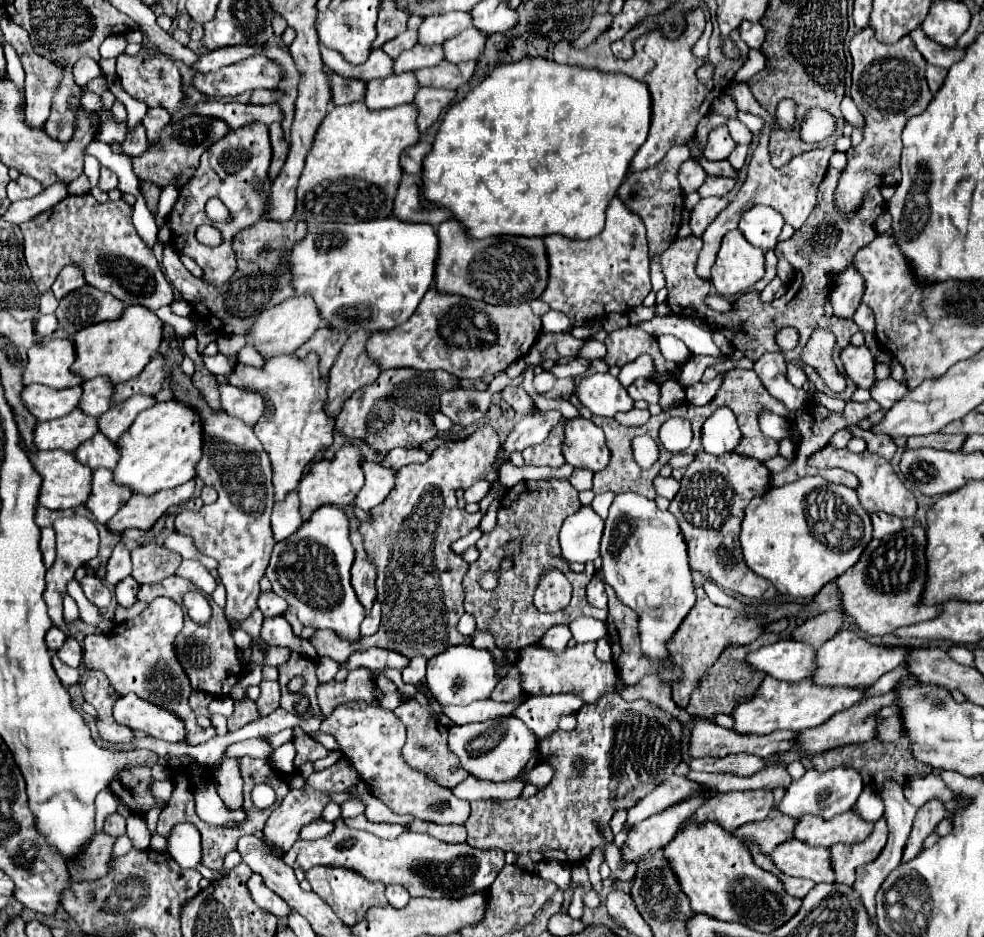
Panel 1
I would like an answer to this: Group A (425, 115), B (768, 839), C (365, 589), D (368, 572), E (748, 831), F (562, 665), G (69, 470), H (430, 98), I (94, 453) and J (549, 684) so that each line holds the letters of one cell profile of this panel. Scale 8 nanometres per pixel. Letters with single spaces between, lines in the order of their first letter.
A H
B E
C D
F J
G
I

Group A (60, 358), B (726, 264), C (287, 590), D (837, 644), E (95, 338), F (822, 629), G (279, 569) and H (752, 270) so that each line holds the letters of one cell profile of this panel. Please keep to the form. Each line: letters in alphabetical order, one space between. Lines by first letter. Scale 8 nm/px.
A
B H
C G
D
E
F

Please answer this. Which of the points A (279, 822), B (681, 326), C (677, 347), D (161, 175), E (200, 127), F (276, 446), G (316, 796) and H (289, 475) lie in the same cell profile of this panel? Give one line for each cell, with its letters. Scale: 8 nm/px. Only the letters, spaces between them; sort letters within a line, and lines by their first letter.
A G
B
C
D E
F H

